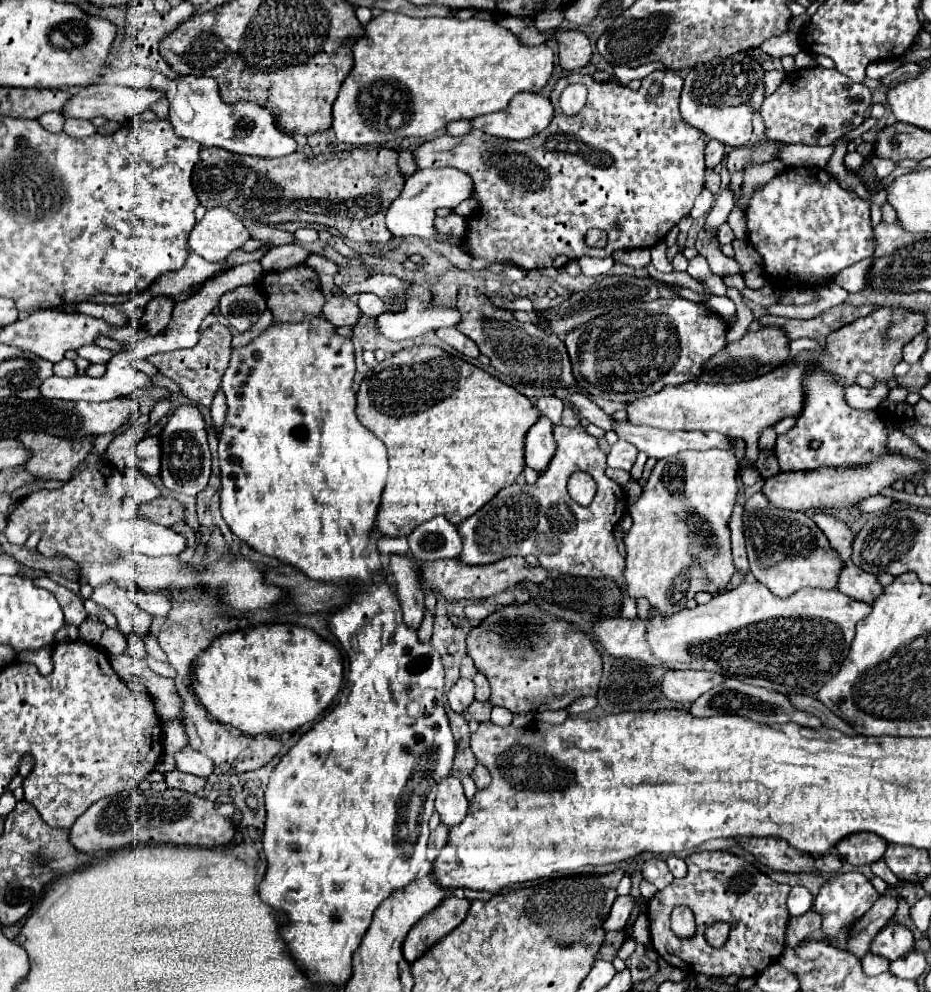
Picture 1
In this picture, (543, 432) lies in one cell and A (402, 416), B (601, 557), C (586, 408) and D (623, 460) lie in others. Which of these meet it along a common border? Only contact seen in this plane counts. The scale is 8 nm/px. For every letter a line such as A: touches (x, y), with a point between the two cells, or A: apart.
A: touches (524, 439)
B: touches (554, 449)
C: apart
D: apart

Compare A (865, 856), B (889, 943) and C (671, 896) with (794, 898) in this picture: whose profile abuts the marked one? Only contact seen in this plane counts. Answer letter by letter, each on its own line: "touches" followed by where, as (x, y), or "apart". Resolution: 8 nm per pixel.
A: apart
B: apart
C: touches (786, 902)

